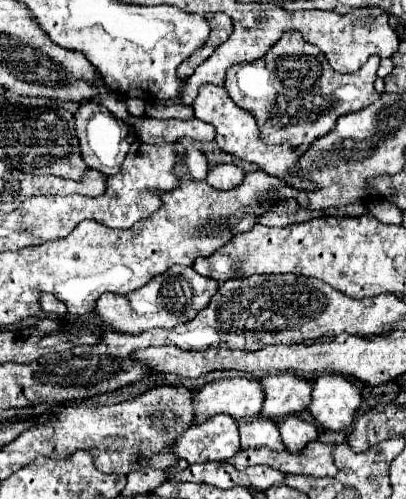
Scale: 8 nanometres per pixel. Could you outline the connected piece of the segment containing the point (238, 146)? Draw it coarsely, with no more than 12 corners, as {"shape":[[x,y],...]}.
{"shape":[[202,86],[194,116],[216,128],[216,144],[290,186],[298,152],[260,140],[250,112],[222,86]]}

